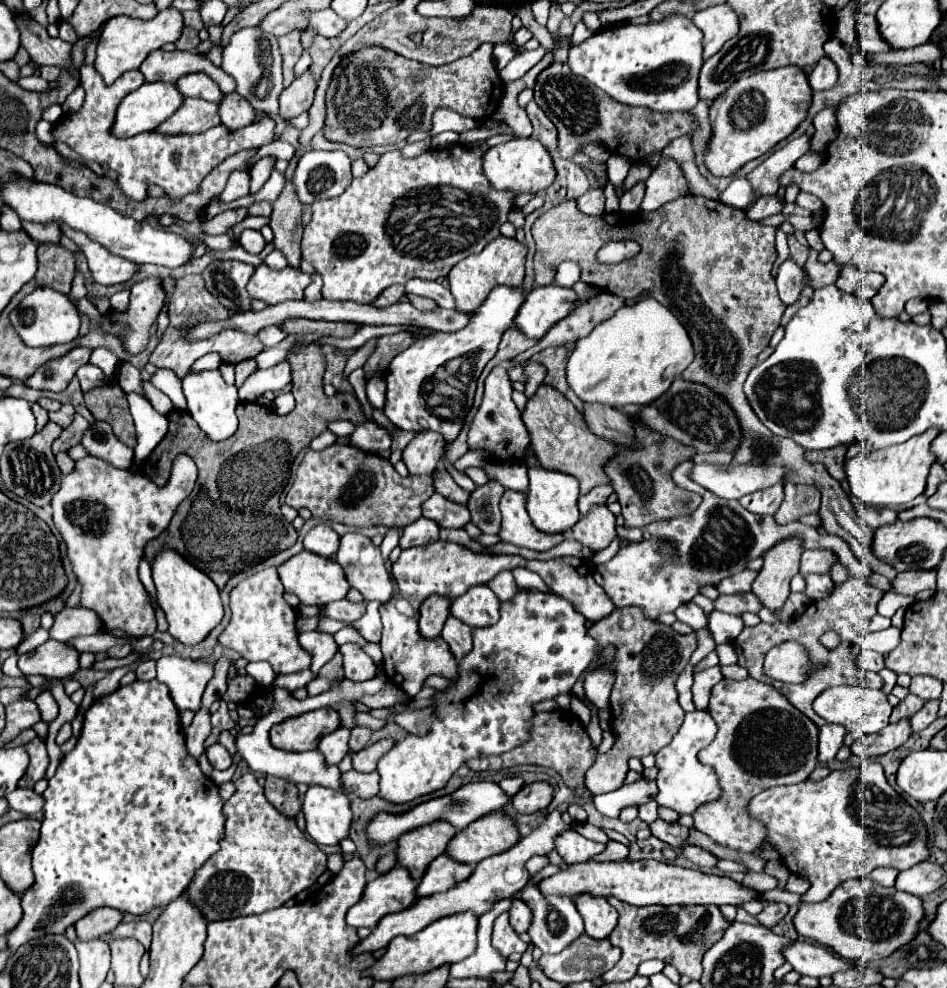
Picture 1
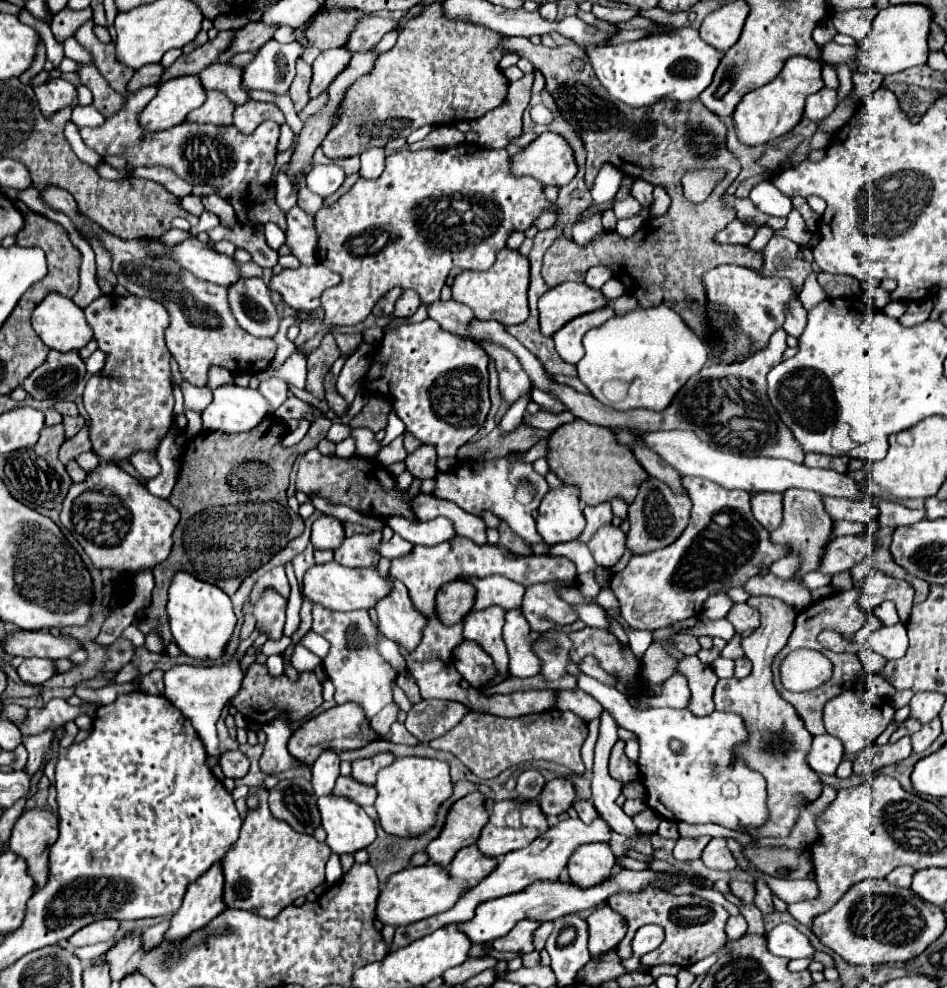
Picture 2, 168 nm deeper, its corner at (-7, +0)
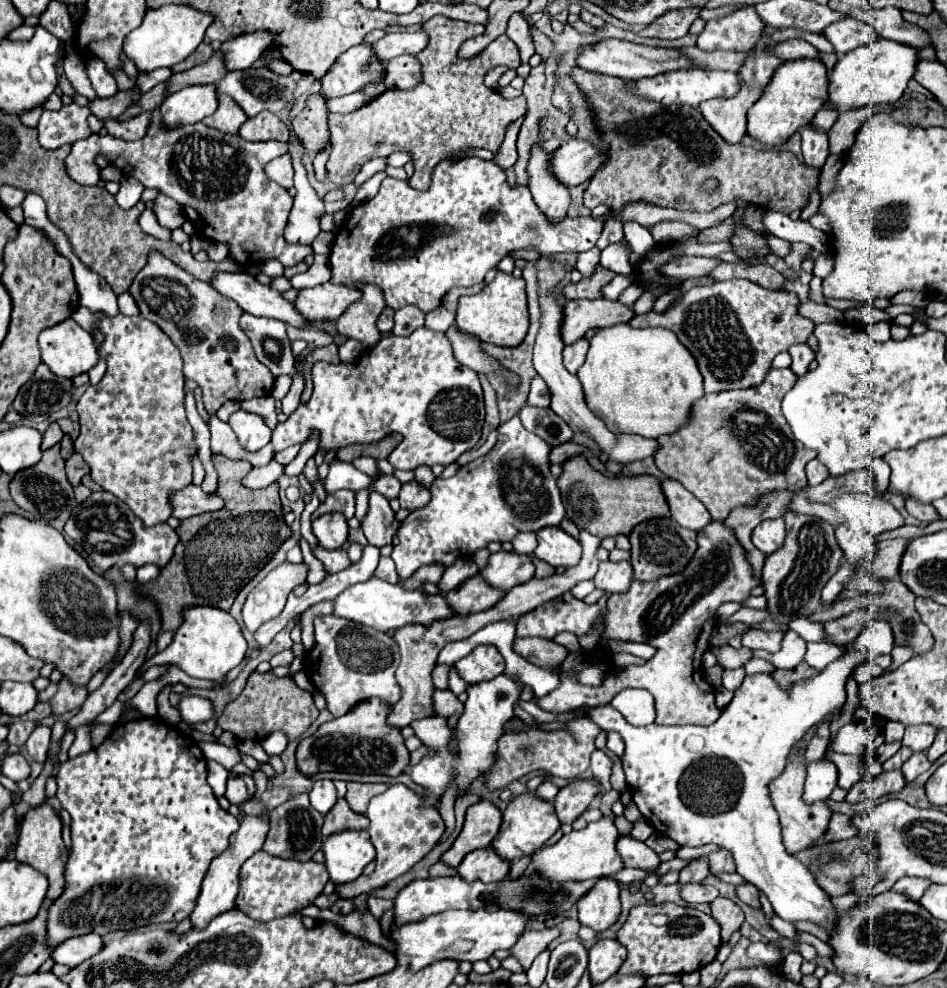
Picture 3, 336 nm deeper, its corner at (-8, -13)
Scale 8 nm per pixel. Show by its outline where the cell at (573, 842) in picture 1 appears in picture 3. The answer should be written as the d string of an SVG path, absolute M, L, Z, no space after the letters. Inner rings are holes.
M598 877L596 885L576 903L580 923L592 927L594 931L608 929L620 915L618 893L618 883L612 877Z

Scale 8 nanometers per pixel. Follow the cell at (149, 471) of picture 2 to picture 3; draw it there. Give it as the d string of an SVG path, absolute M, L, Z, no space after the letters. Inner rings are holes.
M190 483L188 487L174 491L170 495L170 507L172 507L172 515L176 519L186 519L186 517L192 517L192 515L200 515L204 511L216 511L222 505L224 503L222 503L220 497L204 493L194 483Z

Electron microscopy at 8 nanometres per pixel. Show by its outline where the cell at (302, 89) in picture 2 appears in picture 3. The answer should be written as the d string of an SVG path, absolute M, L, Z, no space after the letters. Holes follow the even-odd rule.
M310 95L302 113L292 121L292 127L308 151L320 151L330 139L324 99L320 95Z

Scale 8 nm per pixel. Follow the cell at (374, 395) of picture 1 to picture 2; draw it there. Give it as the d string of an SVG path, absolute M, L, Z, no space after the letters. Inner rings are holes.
M391 412L391 414L389 414L389 424L387 424L387 430L385 430L385 438L383 438L381 448L385 448L385 446L387 446L389 442L393 442L395 438L403 436L403 432L405 432L405 424L397 418L395 412Z

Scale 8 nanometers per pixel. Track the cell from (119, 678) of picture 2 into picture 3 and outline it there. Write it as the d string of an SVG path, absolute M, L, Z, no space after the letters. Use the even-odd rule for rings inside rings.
M170 664L152 666L144 672L141 679L144 680L145 683L156 680L167 672L169 665Z

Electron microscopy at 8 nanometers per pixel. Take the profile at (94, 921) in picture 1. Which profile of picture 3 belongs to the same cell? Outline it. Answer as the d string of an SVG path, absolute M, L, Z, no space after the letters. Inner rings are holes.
M92 933L92 935L82 935L80 939L68 939L68 943L62 943L60 947L56 947L56 951L52 951L52 959L62 965L76 967L78 963L84 963L96 953L100 953L102 949L104 949L102 937Z

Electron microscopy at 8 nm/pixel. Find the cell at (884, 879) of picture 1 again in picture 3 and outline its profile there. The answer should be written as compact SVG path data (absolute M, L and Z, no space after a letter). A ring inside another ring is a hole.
M902 877L902 879L898 879L896 883L894 883L894 887L892 887L892 891L896 891L896 893L904 893L904 895L908 895L912 901L918 901L922 895L924 895L924 891L928 889L928 879L920 879L920 877Z

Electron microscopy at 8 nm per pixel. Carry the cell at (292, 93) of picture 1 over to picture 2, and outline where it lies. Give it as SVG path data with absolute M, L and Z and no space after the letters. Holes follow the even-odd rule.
M345 48L321 52L317 56L317 60L313 62L313 82L311 82L311 88L309 88L311 98L325 92L327 86L347 68L349 60L351 60L351 52L347 52Z

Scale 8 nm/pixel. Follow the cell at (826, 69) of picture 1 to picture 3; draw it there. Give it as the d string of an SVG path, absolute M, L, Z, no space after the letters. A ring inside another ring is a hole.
M808 123L800 129L800 135L802 135L804 163L808 167L822 167L828 157L828 133Z

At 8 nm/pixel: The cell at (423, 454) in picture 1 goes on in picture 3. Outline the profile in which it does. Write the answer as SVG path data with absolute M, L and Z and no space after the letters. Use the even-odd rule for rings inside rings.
M408 481L408 483L404 483L404 485L402 485L402 491L400 491L400 495L398 495L400 505L406 507L406 509L410 509L410 511L414 511L414 509L418 509L418 507L424 507L424 503L428 503L430 497L432 497L432 495L430 495L428 487L420 485L418 481Z

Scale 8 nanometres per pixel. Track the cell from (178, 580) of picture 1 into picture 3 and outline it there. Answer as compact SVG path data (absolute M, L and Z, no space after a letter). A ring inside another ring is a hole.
M208 605L188 607L186 611L182 611L182 619L184 621L182 621L180 629L174 633L174 639L166 647L166 651L158 653L154 659L148 659L144 663L144 667L138 671L138 677L142 675L142 671L146 671L152 665L174 663L190 677L212 679L212 681L220 683L224 679L224 675L230 669L238 667L244 659L246 639L242 637L240 625L236 623L236 619L230 613L224 613L224 611L220 611L216 607L208 607Z

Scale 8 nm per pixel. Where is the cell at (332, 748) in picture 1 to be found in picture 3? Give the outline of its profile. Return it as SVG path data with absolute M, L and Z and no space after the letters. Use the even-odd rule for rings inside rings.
M318 779L314 781L314 787L310 791L310 803L314 809L318 809L322 815L326 815L334 803L336 803L336 787L330 779Z

